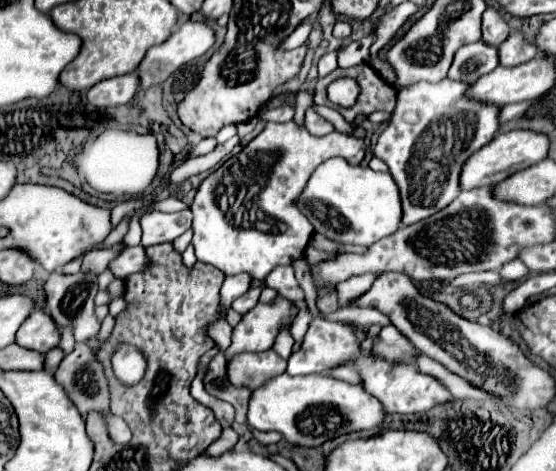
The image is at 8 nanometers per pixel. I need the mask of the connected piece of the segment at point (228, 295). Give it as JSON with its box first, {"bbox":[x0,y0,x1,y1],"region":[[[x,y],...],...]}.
{"bbox":[221,274,253,308],"region":[[[235,274],[235,276],[227,276],[223,286],[221,286],[221,302],[225,308],[231,306],[231,302],[235,298],[239,298],[241,294],[247,292],[247,288],[251,288],[251,282],[253,278],[249,274]]]}

